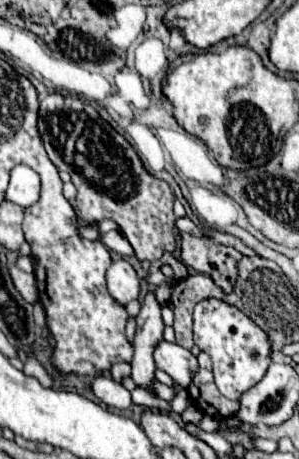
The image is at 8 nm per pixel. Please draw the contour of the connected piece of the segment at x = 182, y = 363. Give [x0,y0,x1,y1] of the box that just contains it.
[155,341,199,389]

